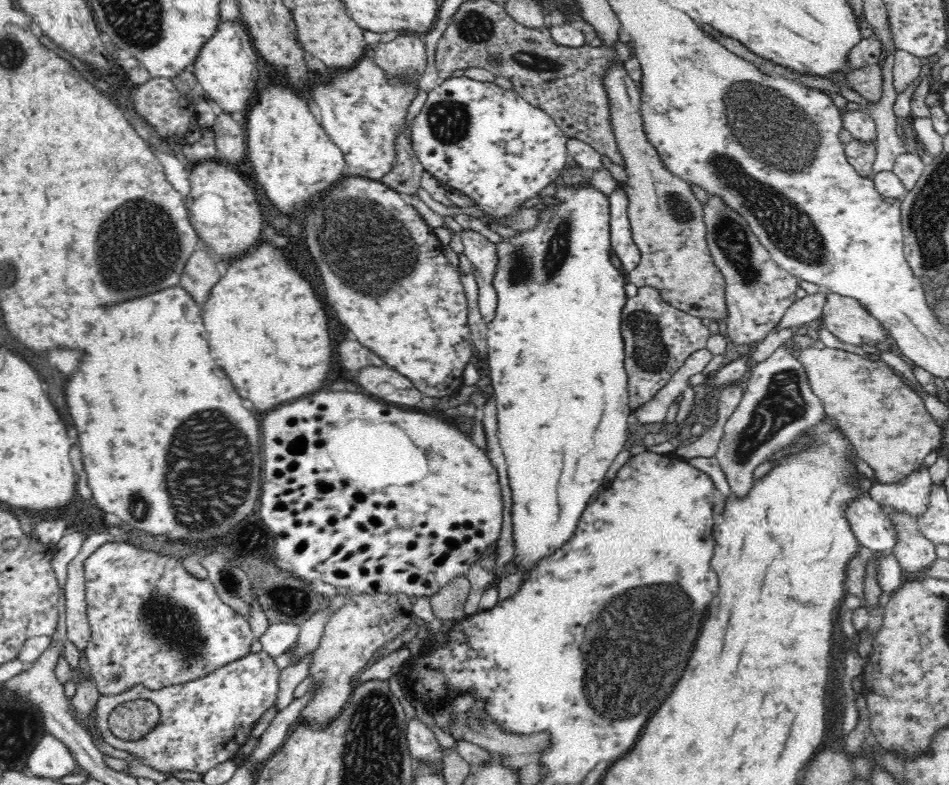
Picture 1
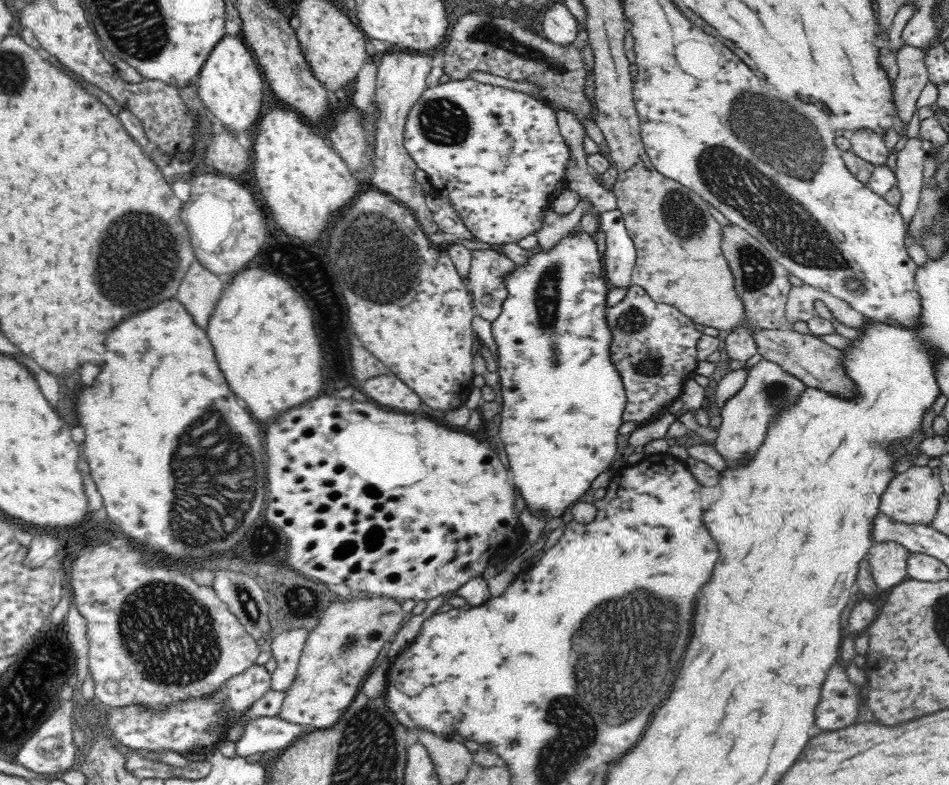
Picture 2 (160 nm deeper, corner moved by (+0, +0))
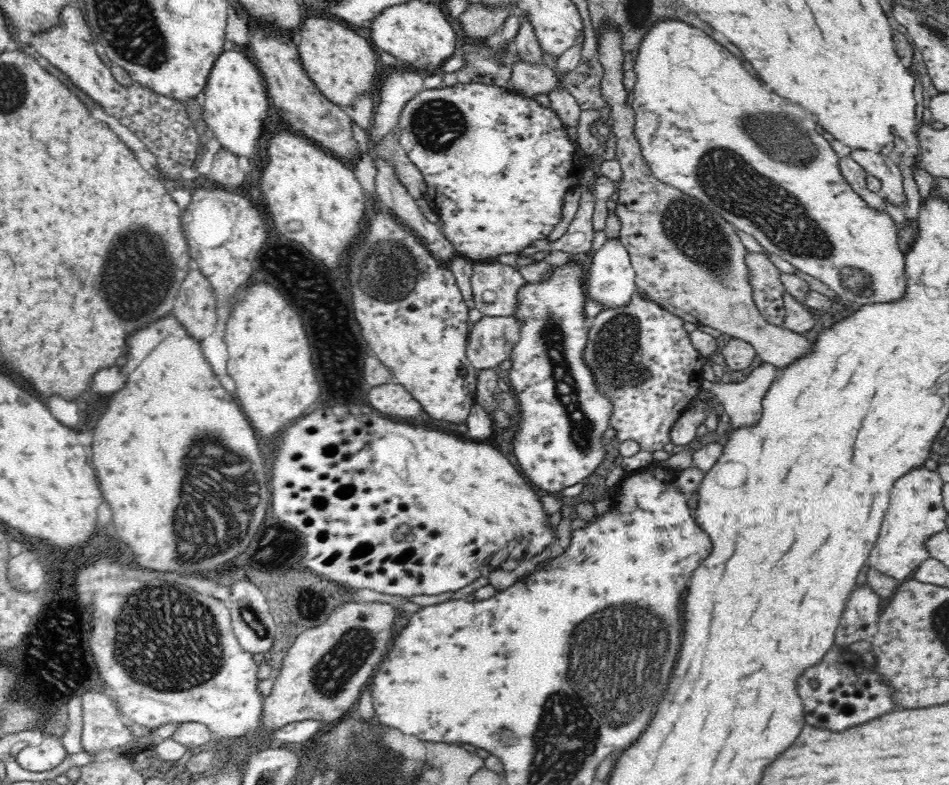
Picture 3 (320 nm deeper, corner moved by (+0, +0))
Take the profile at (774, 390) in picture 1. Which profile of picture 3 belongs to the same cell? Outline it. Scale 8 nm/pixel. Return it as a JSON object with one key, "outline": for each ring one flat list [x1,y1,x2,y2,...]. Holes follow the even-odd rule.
{"outline":[[764,363,752,370,745,380,710,382,703,379,701,389,718,397,734,428,752,426,760,420,764,394,777,376,777,370,774,365]]}

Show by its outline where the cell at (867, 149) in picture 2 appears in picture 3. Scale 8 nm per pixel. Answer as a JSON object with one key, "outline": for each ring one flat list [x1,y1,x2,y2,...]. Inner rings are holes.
{"outline":[[856,149,849,156,855,160,866,172,880,180,882,198,892,206,900,206,902,210,906,206,906,193,902,188,902,170,889,156,882,153]]}

